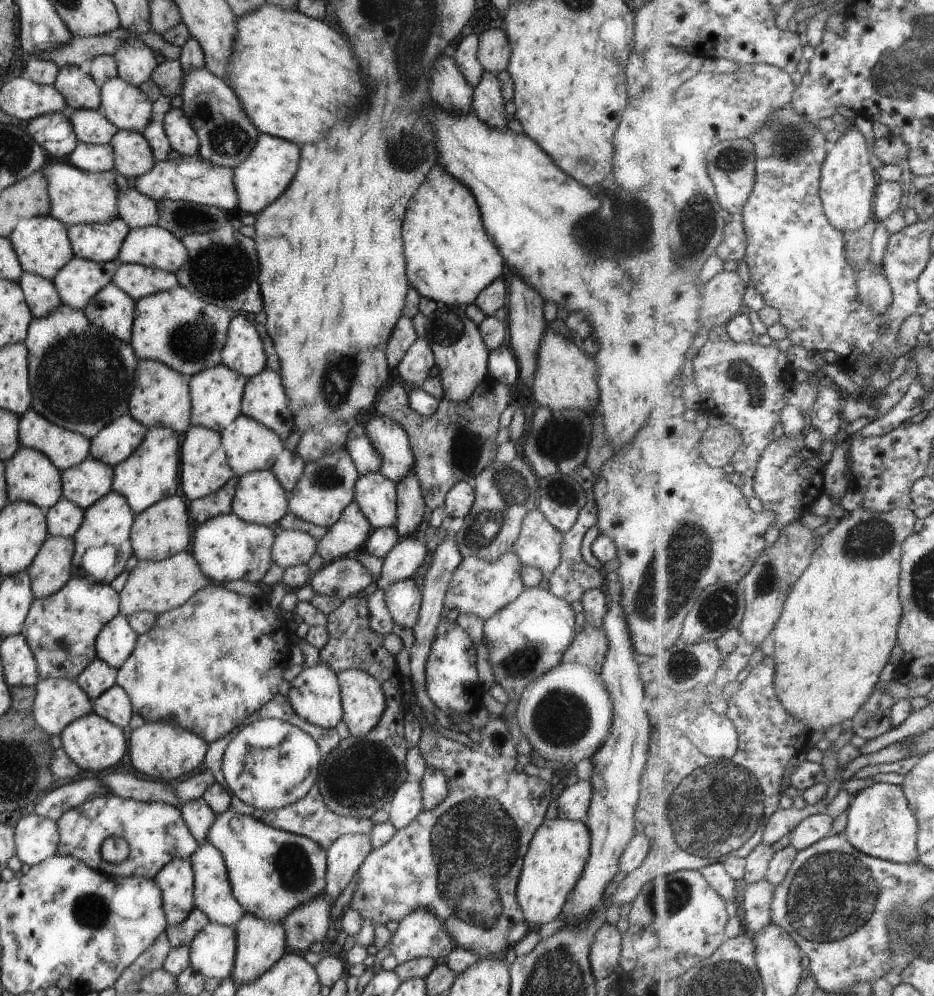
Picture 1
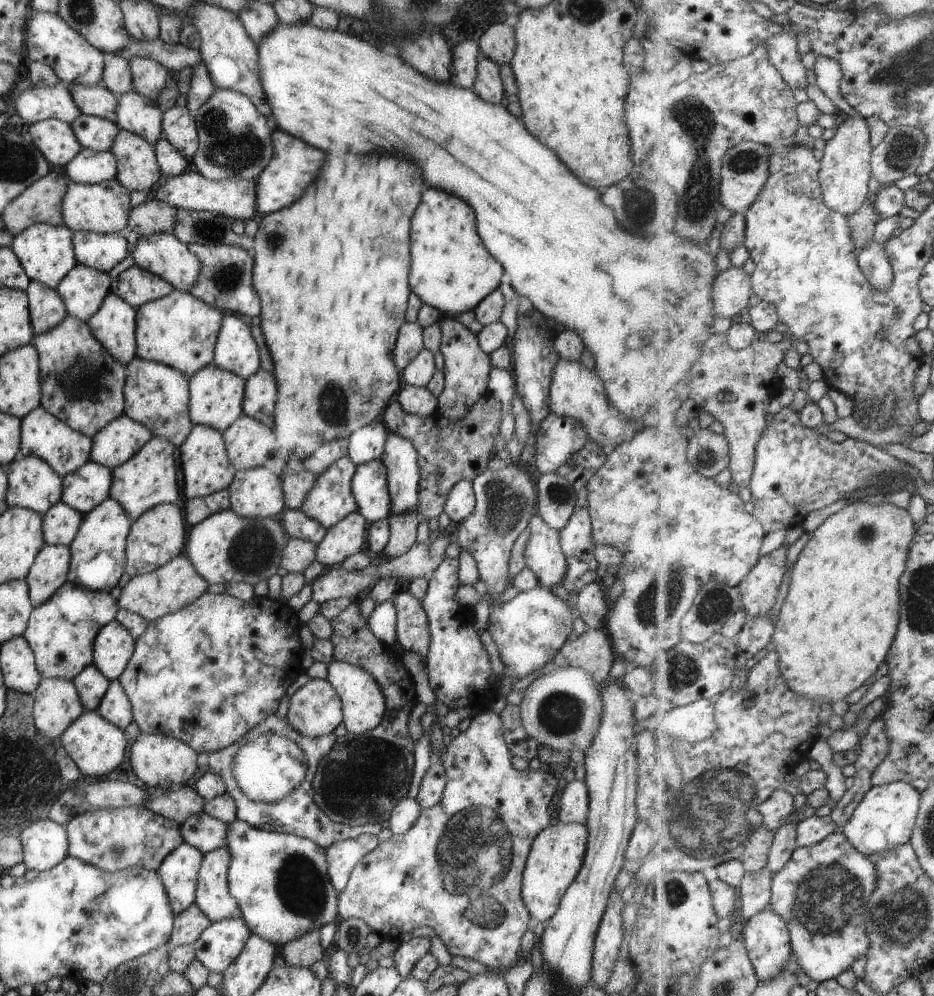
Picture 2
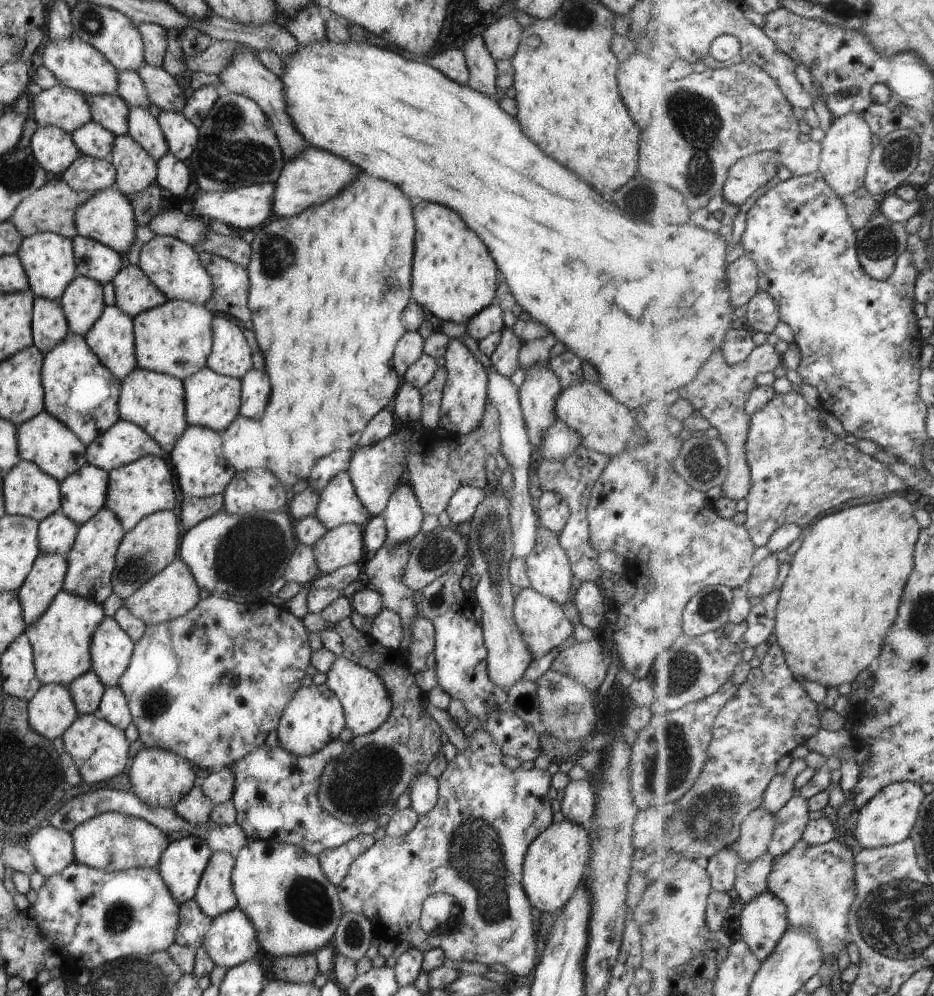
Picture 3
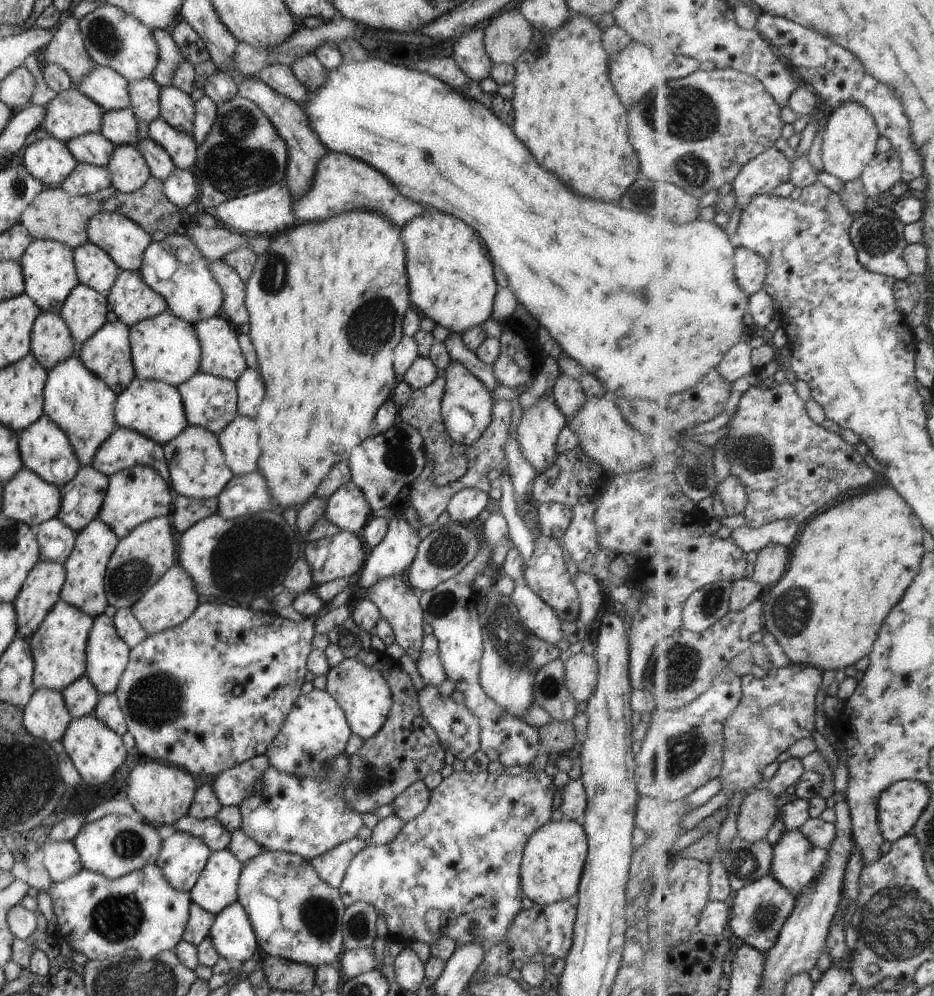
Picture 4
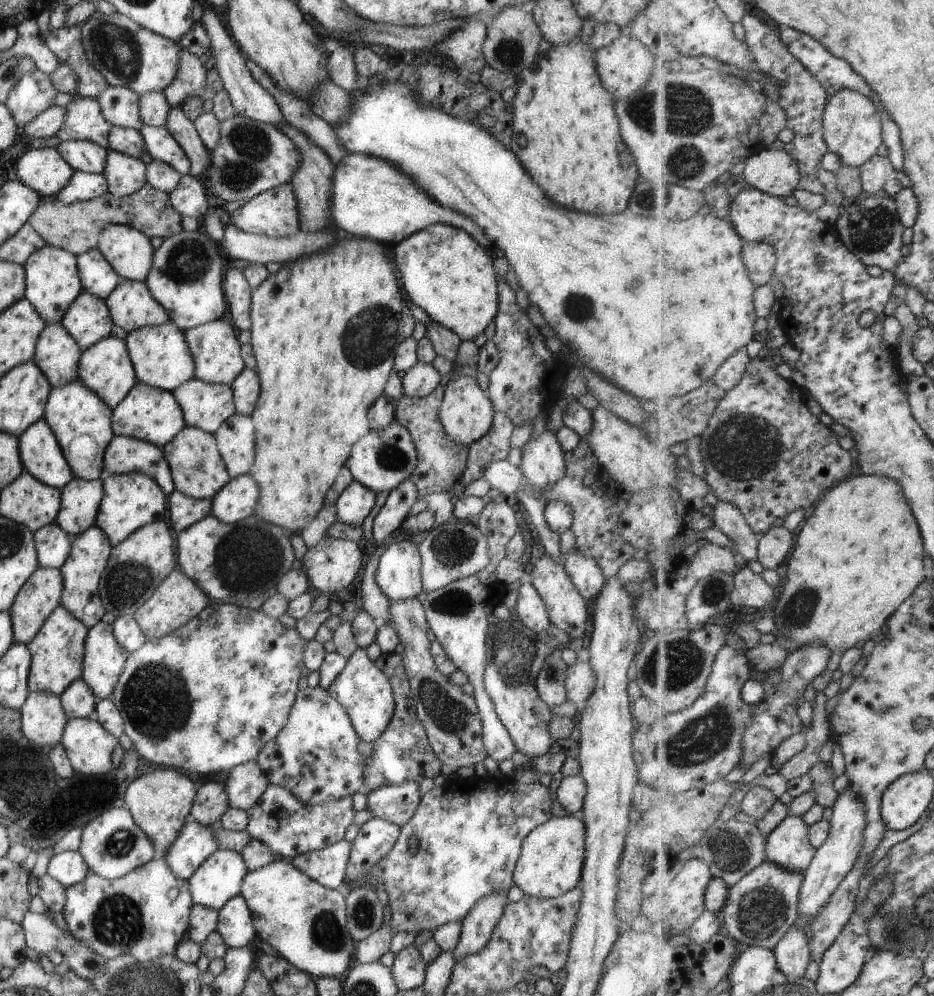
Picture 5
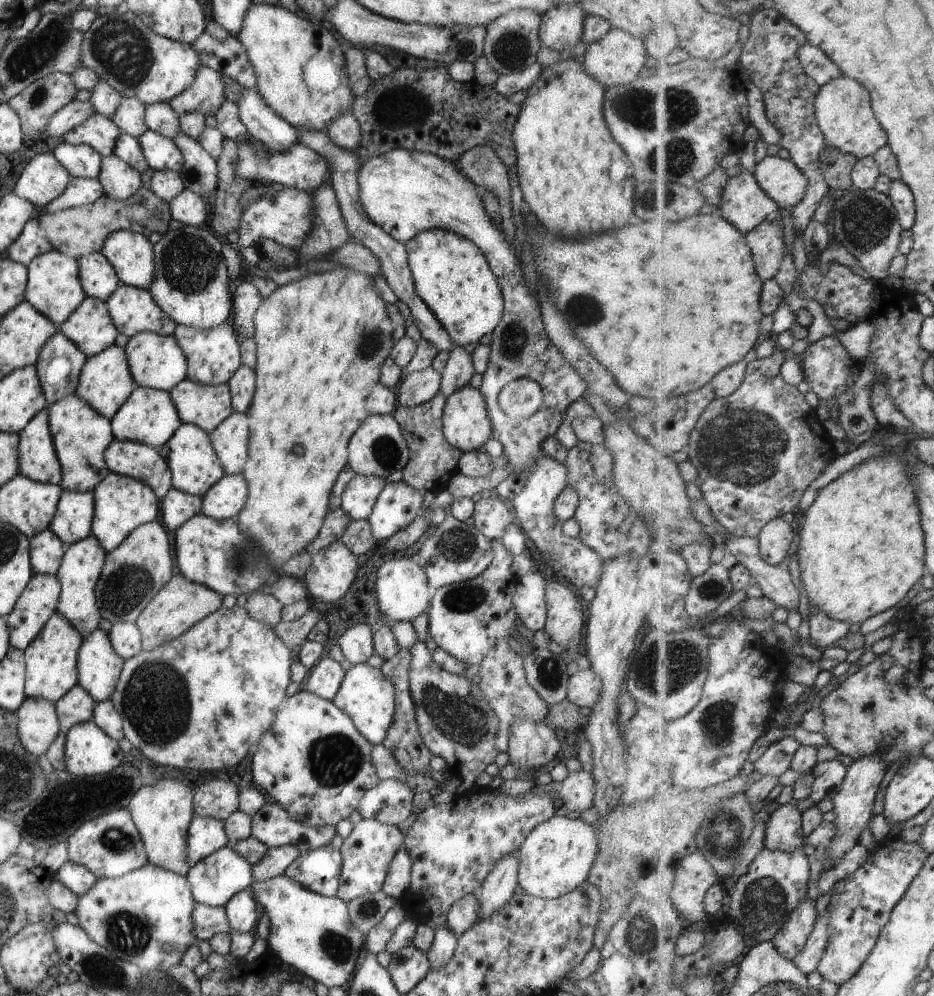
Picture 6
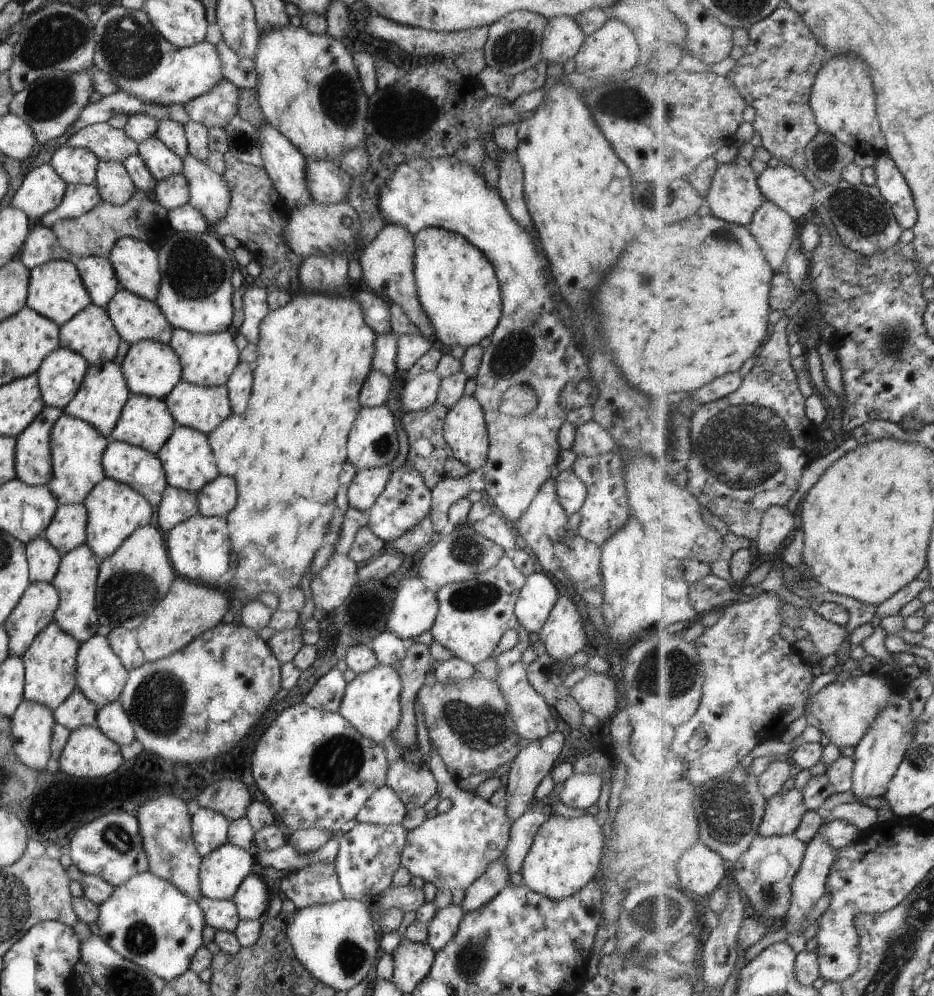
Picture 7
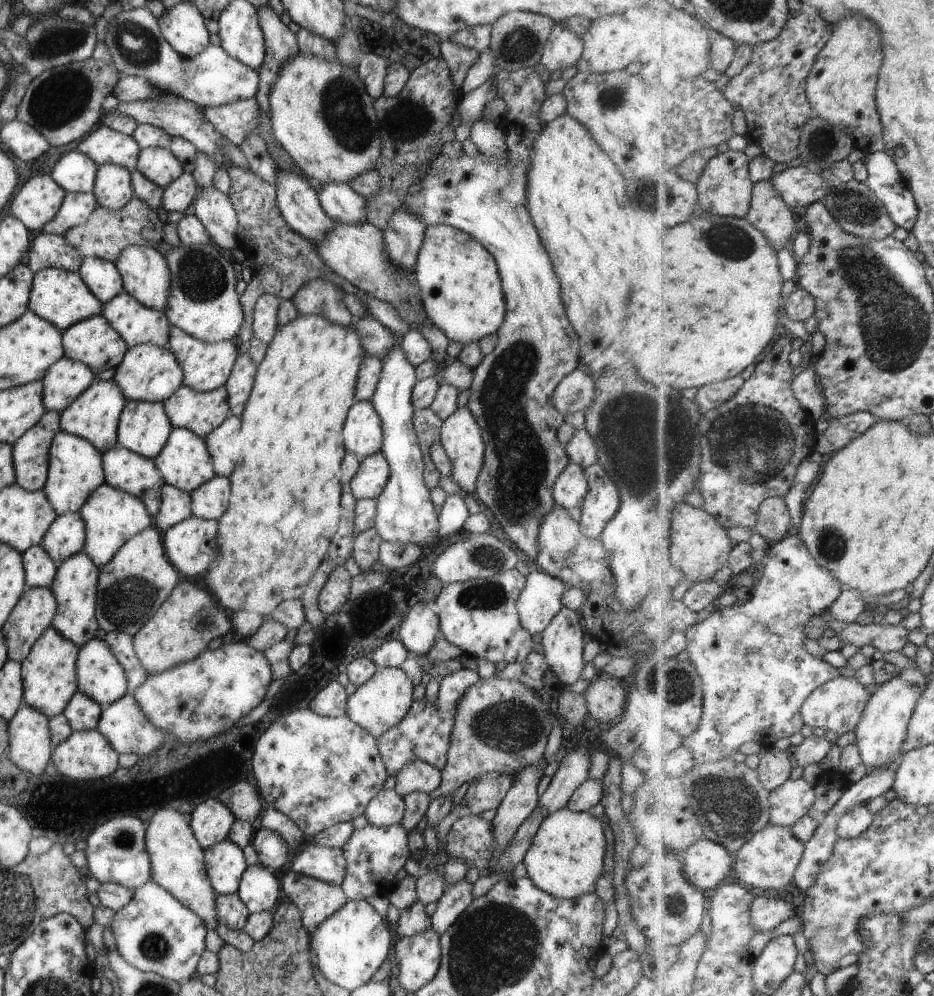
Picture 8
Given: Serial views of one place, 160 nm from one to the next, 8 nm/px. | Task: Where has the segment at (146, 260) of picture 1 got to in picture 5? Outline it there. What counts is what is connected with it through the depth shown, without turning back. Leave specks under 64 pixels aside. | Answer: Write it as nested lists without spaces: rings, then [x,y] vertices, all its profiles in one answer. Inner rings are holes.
[[[201,228],[193,232],[177,232],[174,236],[163,239],[159,248],[153,250],[151,268],[144,284],[179,330],[185,331],[223,316],[225,298],[221,288],[222,258],[218,243]]]

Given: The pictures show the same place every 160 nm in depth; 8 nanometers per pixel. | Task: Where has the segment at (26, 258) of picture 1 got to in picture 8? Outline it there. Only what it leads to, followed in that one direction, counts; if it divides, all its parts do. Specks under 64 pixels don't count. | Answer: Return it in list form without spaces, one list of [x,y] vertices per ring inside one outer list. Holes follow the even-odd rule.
[[[55,267],[38,270],[33,275],[28,306],[33,314],[56,326],[60,331],[77,321],[99,315],[102,309],[102,304],[85,286],[78,272],[72,273]]]

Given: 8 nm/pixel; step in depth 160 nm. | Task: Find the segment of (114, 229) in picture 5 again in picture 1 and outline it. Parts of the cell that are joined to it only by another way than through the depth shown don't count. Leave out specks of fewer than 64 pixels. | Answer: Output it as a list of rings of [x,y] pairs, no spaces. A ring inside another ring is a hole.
[[[55,162],[41,168],[47,179],[48,197],[50,198],[50,214],[64,225],[71,226],[81,223],[108,223],[118,216],[118,186],[115,184],[115,172],[103,171],[90,173],[79,170],[69,163]]]

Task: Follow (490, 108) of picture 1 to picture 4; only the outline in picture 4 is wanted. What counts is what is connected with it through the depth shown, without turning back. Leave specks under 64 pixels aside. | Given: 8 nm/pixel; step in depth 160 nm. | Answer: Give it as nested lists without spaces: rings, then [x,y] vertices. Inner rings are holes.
[[[469,30],[457,39],[454,57],[457,66],[472,82],[480,83],[489,77],[491,60],[485,53],[482,30]]]

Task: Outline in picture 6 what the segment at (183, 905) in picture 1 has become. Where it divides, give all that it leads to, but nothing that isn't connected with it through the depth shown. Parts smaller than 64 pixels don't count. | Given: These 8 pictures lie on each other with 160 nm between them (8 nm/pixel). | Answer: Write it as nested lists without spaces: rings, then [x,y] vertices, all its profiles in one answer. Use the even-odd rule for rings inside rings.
[[[192,815],[186,833],[185,858],[189,866],[228,845],[222,820]]]

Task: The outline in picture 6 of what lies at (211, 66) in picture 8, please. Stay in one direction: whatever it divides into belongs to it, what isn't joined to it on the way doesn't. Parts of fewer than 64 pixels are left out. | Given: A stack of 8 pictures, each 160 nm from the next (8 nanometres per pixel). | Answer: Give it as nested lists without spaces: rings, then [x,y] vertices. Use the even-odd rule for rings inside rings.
[[[131,11],[123,14],[101,12],[82,34],[80,61],[95,71],[123,97],[137,97],[144,105],[169,102],[193,82],[200,60],[190,44],[181,44],[156,35]]]

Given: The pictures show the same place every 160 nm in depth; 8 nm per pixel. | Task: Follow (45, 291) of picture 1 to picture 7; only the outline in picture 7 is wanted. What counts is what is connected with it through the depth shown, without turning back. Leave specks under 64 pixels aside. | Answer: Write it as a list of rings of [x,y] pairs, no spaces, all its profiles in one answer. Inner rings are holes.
[[[53,348],[35,372],[44,406],[63,409],[83,381],[88,363],[73,350]]]

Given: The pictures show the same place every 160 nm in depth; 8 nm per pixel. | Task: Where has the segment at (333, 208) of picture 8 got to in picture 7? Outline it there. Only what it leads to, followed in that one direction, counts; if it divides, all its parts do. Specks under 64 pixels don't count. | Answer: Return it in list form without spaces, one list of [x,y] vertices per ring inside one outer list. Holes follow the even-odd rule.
[[[305,159],[307,192],[317,204],[347,201],[350,177],[331,160]]]

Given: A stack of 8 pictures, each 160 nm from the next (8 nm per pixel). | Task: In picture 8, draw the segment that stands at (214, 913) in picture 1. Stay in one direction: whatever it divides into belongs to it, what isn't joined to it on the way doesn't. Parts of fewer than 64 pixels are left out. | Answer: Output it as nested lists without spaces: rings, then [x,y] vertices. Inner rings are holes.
[[[225,838],[203,850],[207,878],[217,895],[230,895],[238,891],[246,867],[241,849]]]

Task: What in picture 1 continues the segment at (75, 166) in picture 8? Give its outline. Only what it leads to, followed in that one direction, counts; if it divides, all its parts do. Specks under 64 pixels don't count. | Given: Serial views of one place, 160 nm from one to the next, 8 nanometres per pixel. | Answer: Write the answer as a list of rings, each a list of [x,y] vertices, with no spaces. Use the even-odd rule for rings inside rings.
[[[77,109],[67,117],[77,140],[81,143],[92,145],[108,143],[118,129],[98,110]]]

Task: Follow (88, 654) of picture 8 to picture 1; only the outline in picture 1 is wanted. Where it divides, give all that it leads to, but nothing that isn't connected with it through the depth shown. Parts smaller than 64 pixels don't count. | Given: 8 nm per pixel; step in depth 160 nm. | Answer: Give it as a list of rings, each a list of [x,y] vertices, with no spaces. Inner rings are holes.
[[[117,613],[95,637],[96,658],[117,670],[131,654],[137,635],[129,626],[126,616]]]

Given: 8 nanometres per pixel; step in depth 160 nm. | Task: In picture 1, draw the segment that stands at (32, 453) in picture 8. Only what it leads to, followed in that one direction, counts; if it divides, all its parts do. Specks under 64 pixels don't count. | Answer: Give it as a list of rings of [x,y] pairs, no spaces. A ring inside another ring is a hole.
[[[31,408],[18,417],[18,441],[42,452],[60,471],[79,464],[89,454],[88,438],[54,425]]]

